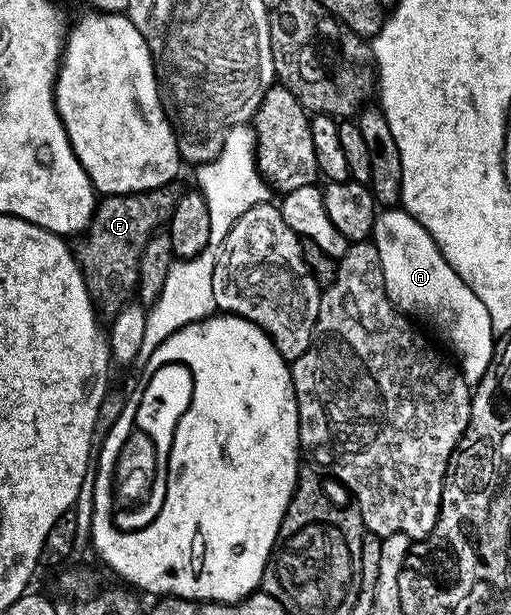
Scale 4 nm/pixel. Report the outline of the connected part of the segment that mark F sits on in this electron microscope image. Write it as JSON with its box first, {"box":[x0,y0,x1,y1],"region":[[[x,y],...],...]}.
{"box":[74,185,178,315],"region":[[[167,185],[144,194],[109,194],[97,205],[88,233],[79,239],[80,247],[77,245],[74,253],[92,305],[101,315],[116,315],[133,297],[140,281],[138,264],[142,252],[150,236],[167,223],[176,207],[178,194],[172,189]]]}

